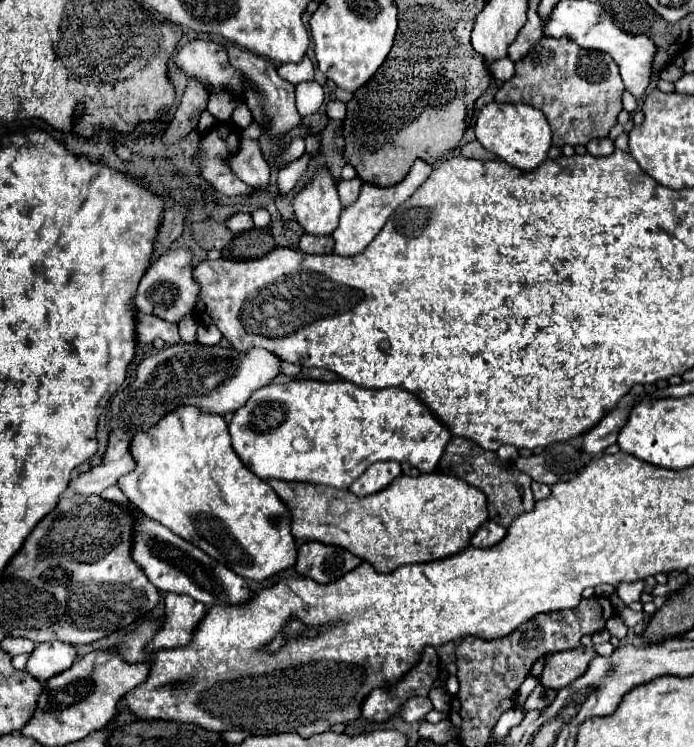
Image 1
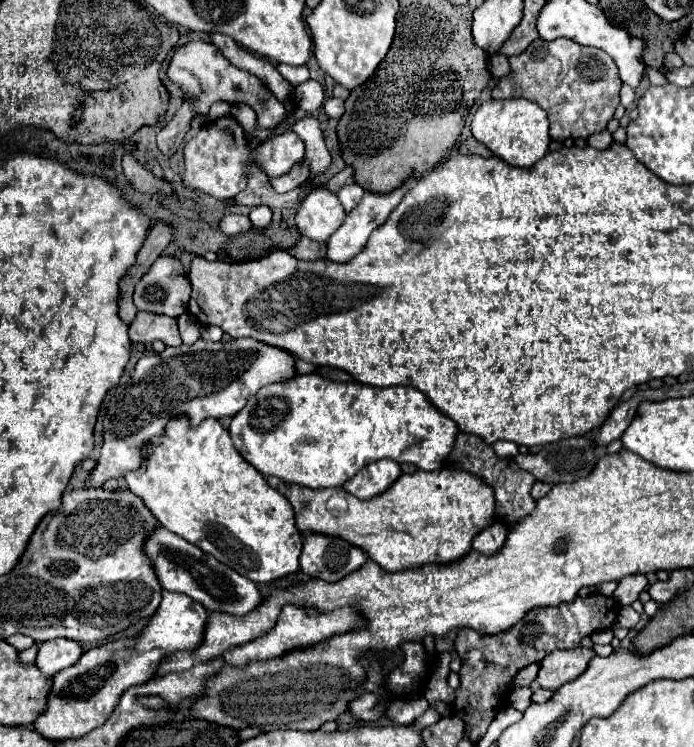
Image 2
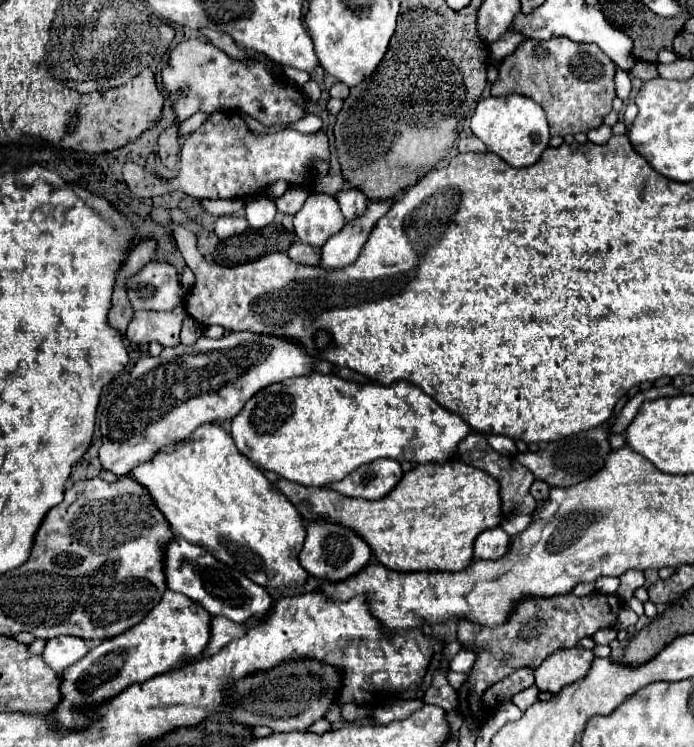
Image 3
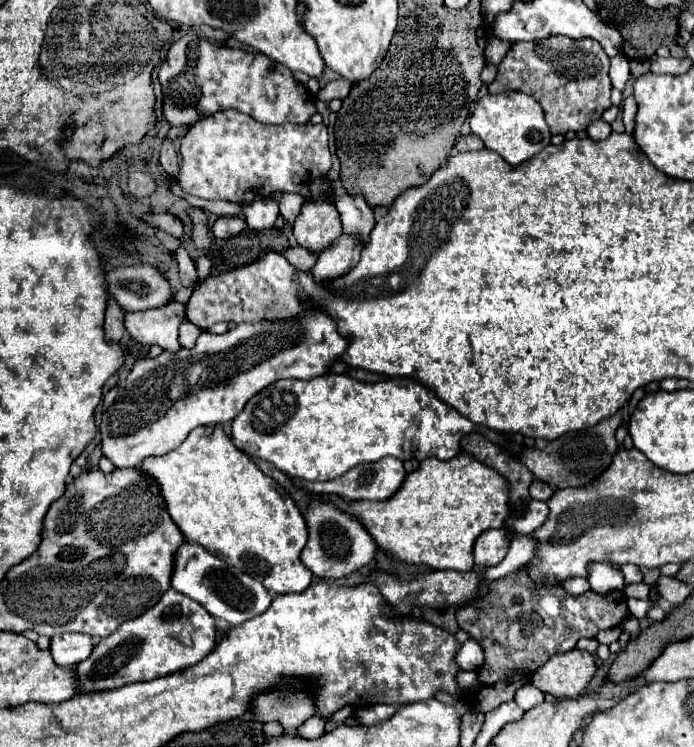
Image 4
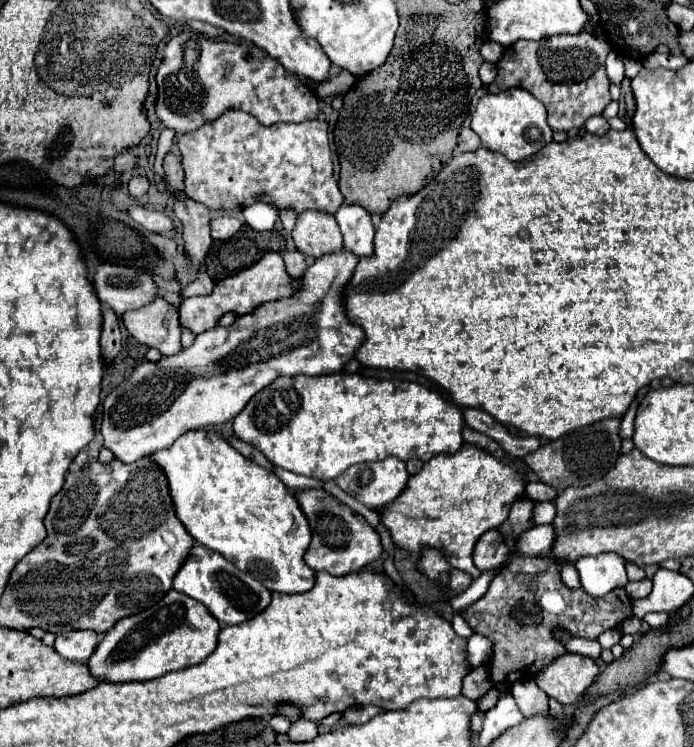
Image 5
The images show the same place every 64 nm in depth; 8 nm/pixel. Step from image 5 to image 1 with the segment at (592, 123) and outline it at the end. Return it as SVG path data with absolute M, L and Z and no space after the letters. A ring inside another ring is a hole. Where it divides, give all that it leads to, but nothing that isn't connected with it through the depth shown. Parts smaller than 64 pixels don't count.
M604 136L604 138L592 138L588 144L586 144L586 150L592 154L592 156L608 156L614 152L614 142Z

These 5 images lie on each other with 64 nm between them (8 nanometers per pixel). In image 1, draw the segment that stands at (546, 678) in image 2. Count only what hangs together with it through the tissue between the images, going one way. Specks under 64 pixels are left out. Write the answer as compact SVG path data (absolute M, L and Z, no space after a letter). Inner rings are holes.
M586 646L550 654L546 658L544 672L540 674L540 684L544 688L552 688L552 690L564 688L566 684L574 682L578 676L582 676L586 672L586 668L594 656L596 656L594 648L586 648Z

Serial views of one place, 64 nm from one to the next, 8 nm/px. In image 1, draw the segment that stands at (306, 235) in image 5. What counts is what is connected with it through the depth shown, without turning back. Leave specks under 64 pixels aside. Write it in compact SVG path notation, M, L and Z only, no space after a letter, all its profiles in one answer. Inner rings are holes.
M318 172L310 186L306 186L292 200L296 220L306 234L330 236L340 220L342 204L338 200L336 182L330 172Z

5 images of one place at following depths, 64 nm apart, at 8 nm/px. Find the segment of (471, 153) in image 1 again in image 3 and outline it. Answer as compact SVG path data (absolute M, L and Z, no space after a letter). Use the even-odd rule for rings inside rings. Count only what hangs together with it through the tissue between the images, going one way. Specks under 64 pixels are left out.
M468 136L468 138L458 140L458 150L460 152L486 152L488 148L476 136Z

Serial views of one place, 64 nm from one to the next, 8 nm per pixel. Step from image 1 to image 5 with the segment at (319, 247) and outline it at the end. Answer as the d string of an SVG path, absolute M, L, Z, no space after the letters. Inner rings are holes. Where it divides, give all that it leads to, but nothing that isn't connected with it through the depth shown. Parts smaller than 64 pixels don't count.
M294 250L294 252L286 252L286 254L284 254L284 262L286 262L286 272L288 272L292 278L302 278L302 274L306 272L306 268L314 264L314 258L304 256L302 252Z

